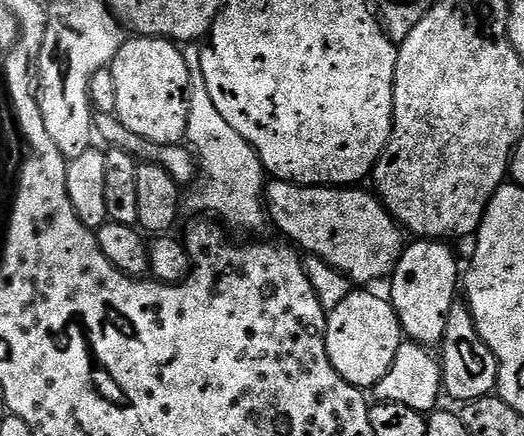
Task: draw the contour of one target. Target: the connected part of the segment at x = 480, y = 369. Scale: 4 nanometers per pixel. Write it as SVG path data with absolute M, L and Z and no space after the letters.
M455 301L452 312L448 312L448 328L444 328L441 350L442 384L447 399L455 398L458 404L465 404L495 393L498 385L498 361L492 348L484 344L465 301Z

